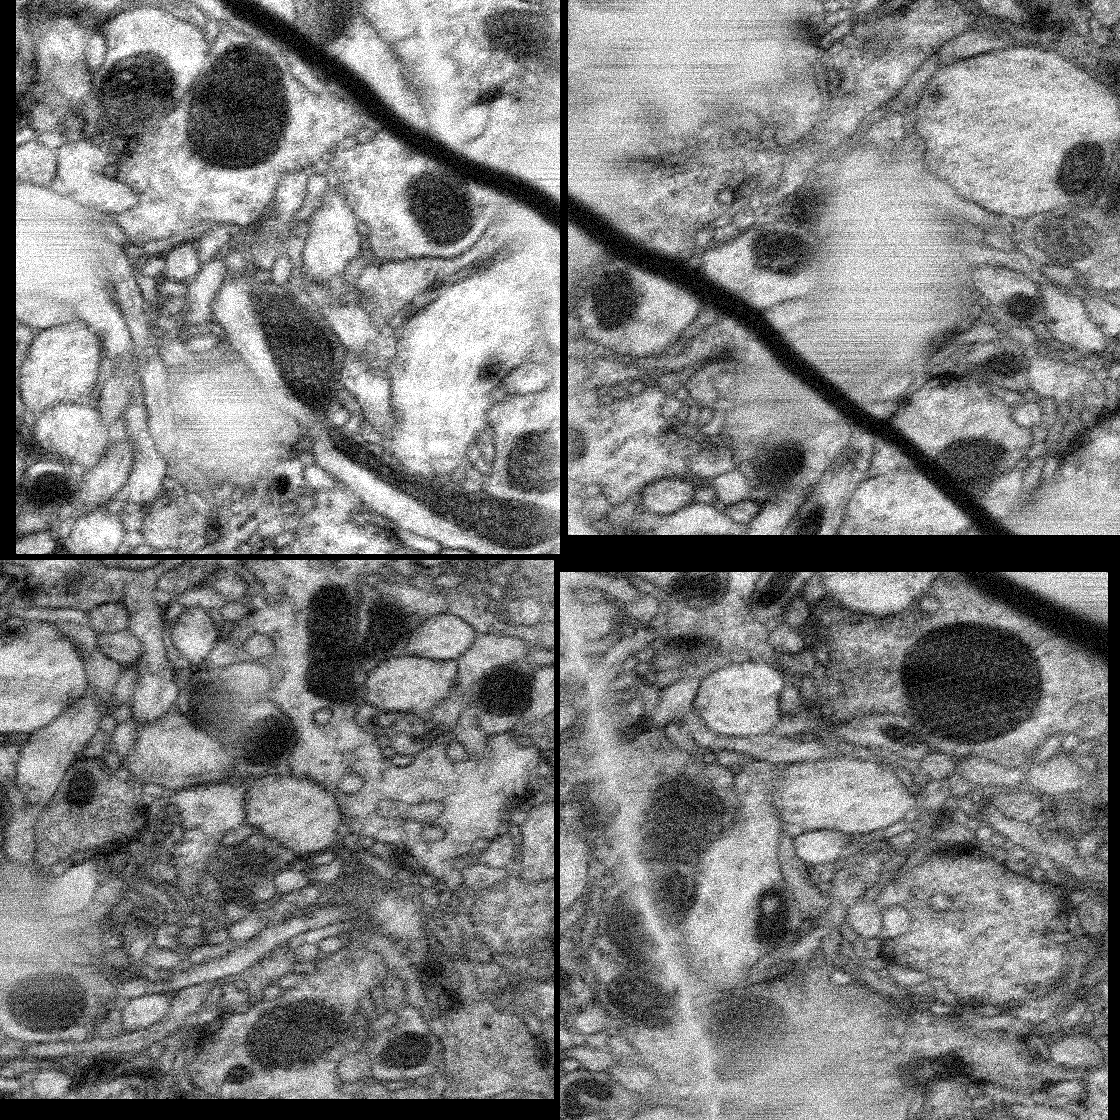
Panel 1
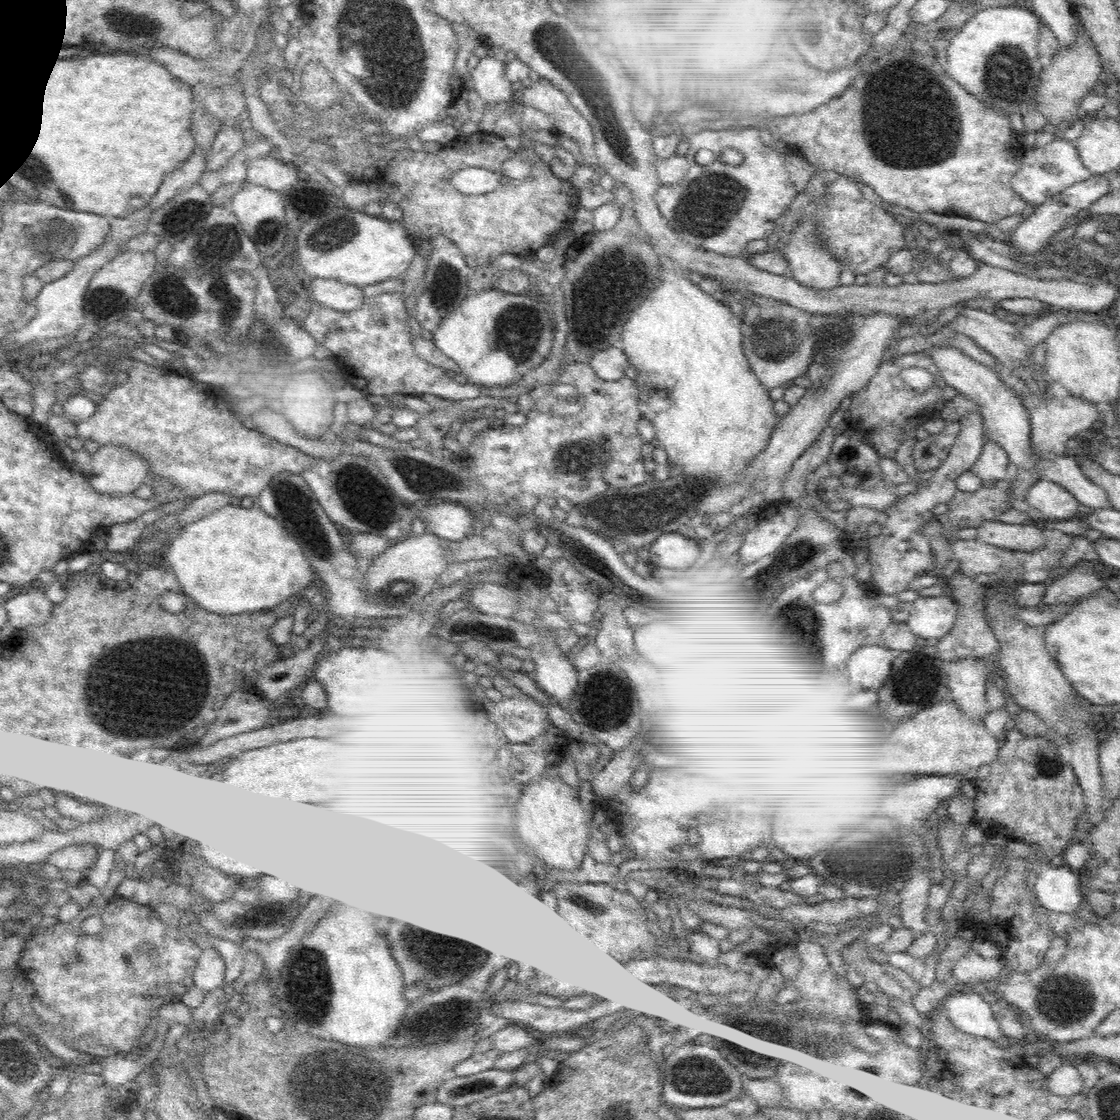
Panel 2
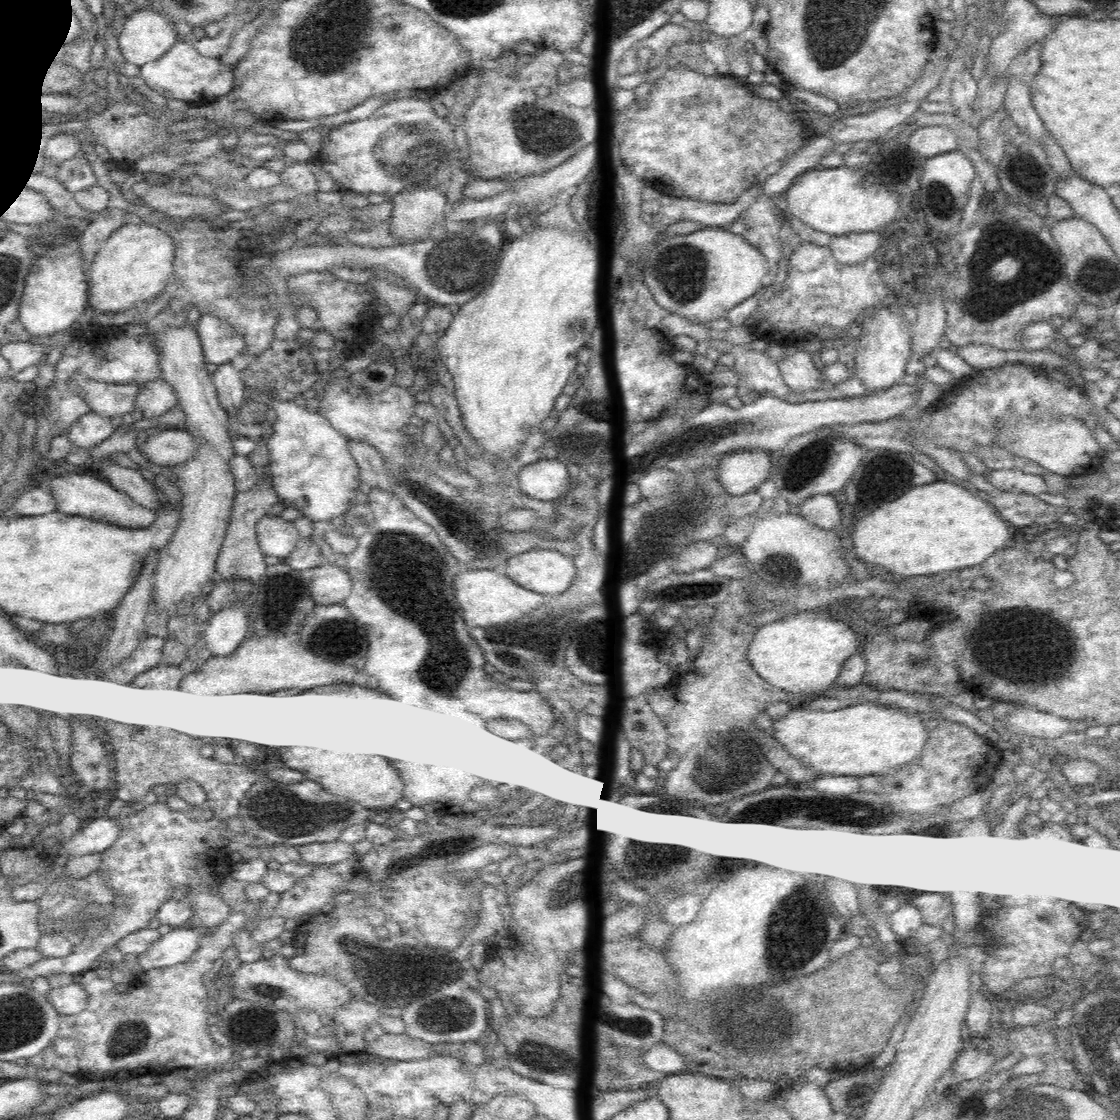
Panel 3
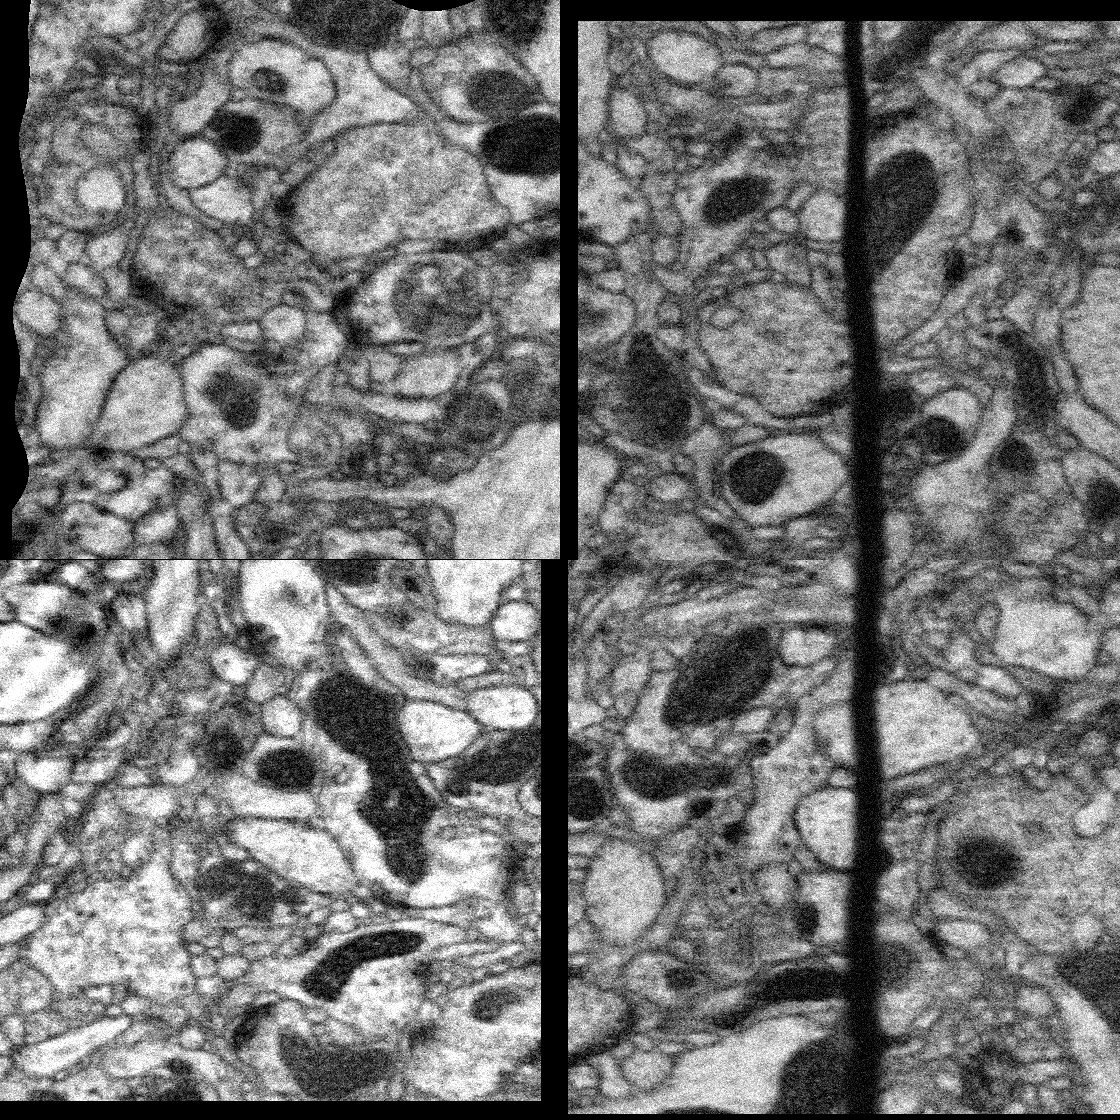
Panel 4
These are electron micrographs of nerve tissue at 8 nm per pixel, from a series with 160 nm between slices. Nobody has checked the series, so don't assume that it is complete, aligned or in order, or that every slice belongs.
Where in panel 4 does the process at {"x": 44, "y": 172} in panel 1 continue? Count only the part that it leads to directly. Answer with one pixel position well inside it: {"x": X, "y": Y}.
{"x": 195, "y": 162}

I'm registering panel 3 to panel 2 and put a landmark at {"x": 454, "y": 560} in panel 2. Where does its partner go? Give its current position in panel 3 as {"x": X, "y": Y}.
{"x": 718, "y": 518}

